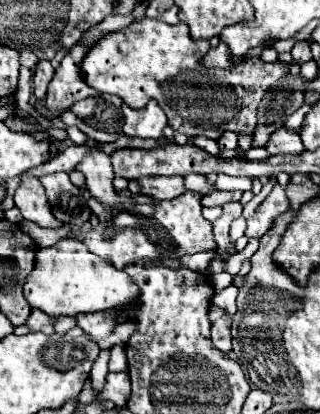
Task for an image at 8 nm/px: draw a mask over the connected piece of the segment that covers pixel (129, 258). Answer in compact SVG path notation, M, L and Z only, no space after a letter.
M186 191L172 201L160 201L158 205L156 203L142 205L140 227L122 229L112 239L104 237L107 221L102 218L99 225L86 234L84 243L91 253L102 257L102 259L108 259L118 270L123 270L126 265L132 265L144 257L180 259L184 255L194 255L200 251L214 251L218 245L212 235L212 223L202 217L198 197L200 197L200 193Z

